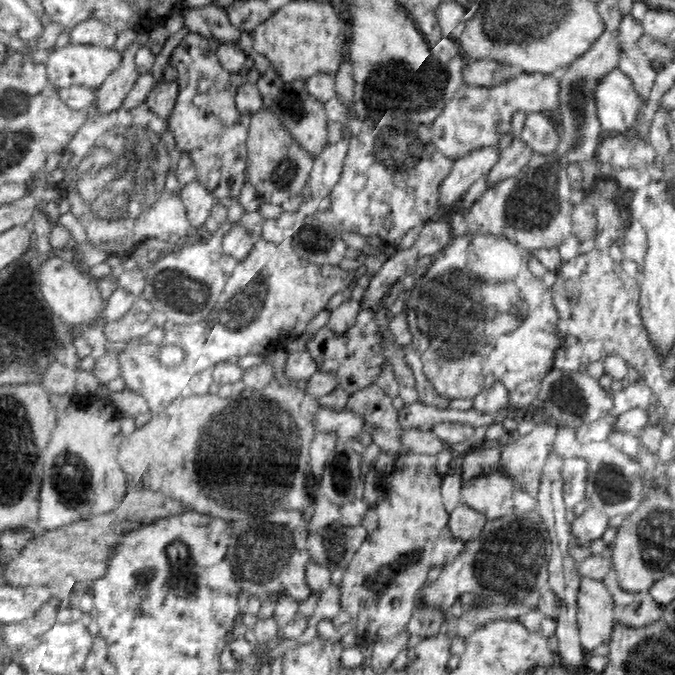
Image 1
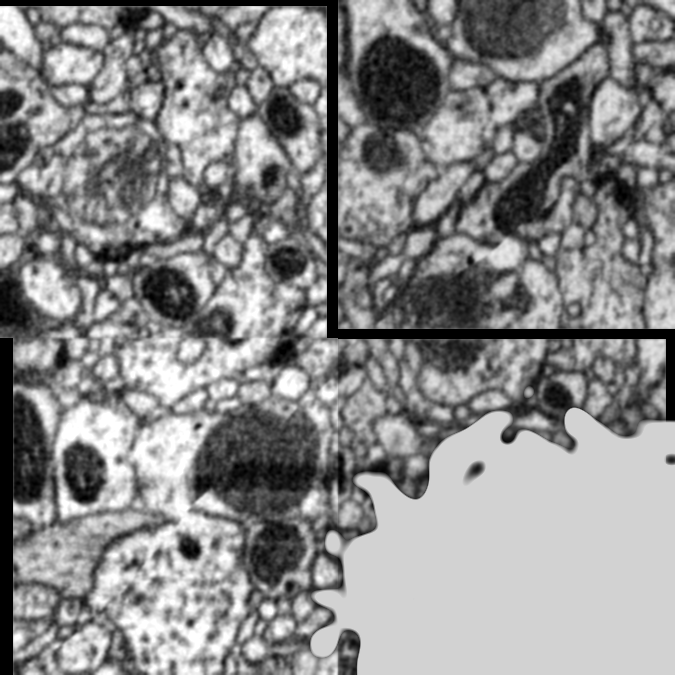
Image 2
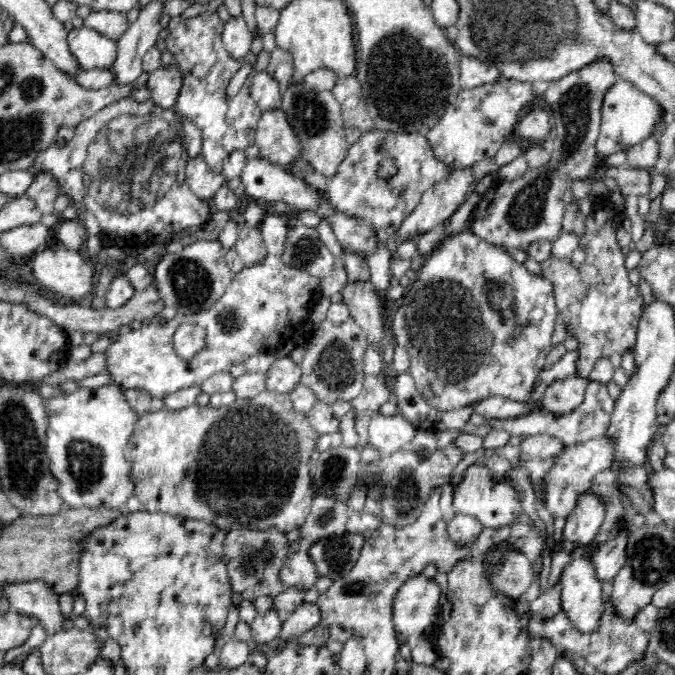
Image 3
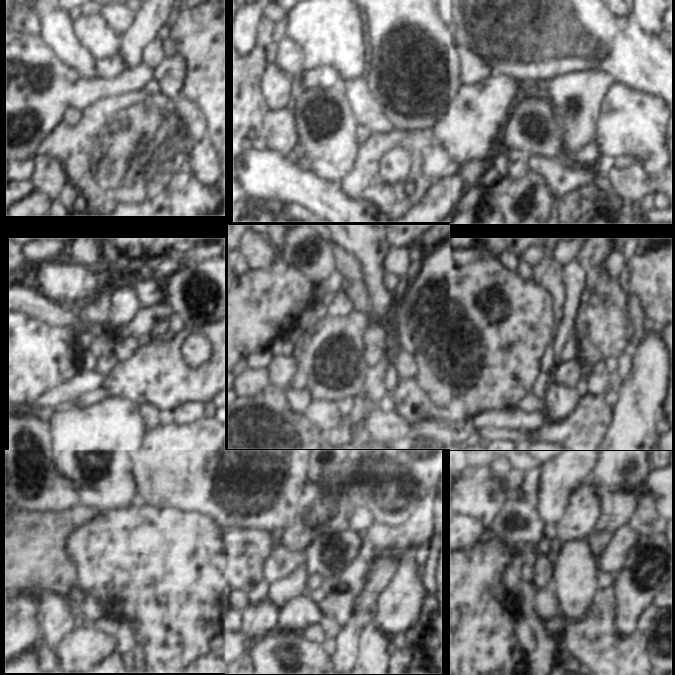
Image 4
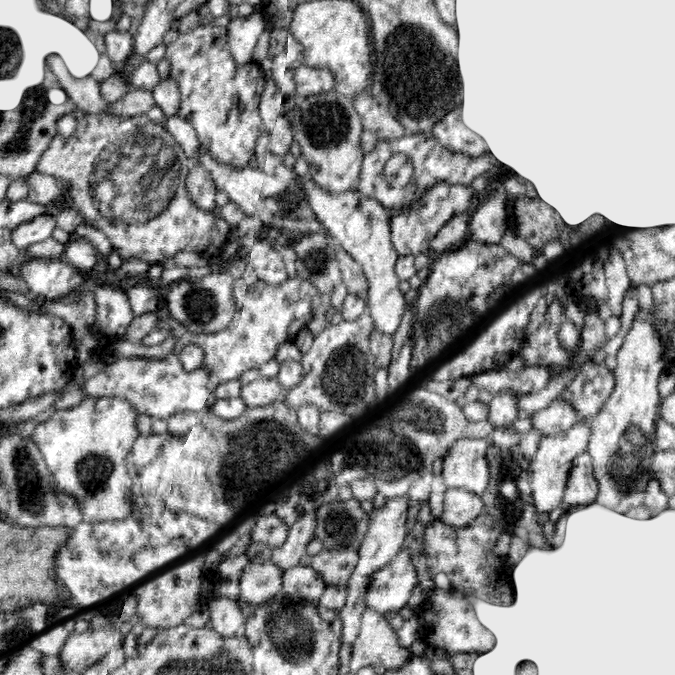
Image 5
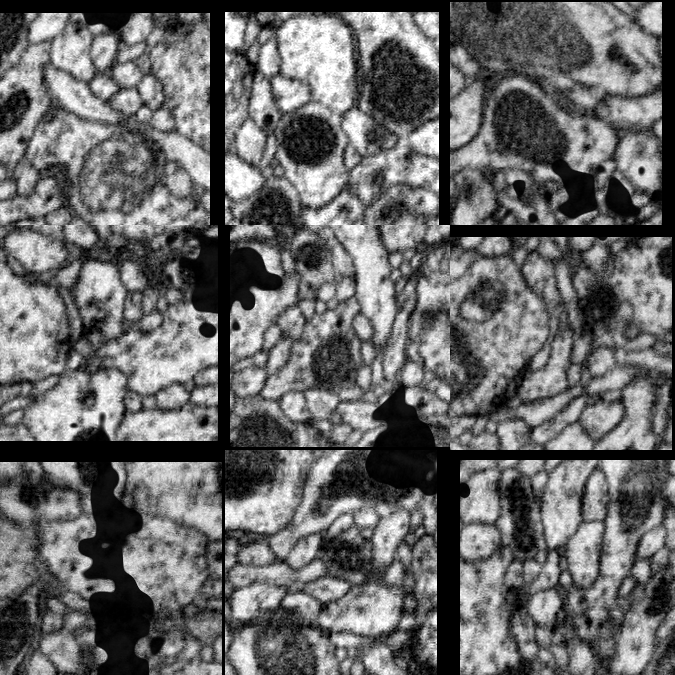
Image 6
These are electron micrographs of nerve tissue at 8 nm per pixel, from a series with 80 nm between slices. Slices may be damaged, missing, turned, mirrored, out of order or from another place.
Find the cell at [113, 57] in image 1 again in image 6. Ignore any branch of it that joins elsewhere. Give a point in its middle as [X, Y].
[70, 51]

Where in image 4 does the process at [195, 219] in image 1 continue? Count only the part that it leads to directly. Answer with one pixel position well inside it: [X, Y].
[205, 162]

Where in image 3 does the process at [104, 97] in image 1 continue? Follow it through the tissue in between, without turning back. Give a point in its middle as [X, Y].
[143, 33]

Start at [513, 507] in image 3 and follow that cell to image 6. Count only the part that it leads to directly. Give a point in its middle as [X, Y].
[479, 503]

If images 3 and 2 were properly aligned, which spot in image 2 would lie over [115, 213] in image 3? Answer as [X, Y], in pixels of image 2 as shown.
[96, 225]

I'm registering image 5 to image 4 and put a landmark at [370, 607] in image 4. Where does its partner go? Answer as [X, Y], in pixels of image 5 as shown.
[370, 584]

